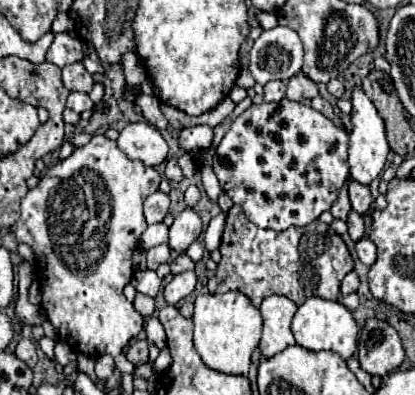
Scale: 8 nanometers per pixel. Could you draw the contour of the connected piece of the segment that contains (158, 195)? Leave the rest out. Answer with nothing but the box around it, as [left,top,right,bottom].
[144,191,170,223]

